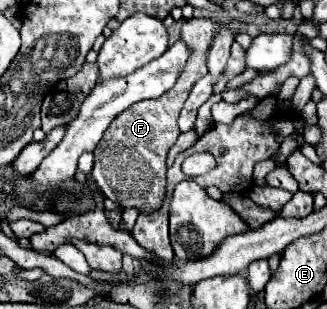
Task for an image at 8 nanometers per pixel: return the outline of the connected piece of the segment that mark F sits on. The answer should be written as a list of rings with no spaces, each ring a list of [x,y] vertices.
[[[194,17],[182,25],[180,37],[188,45],[190,57],[176,85],[158,99],[134,103],[132,107],[128,107],[128,111],[122,111],[110,123],[104,137],[96,145],[92,179],[108,199],[120,201],[122,209],[140,207],[142,213],[150,213],[162,205],[164,189],[166,189],[166,155],[180,135],[180,129],[176,123],[178,115],[194,83],[202,79],[208,71],[206,57],[214,37],[212,21],[206,17]]]

